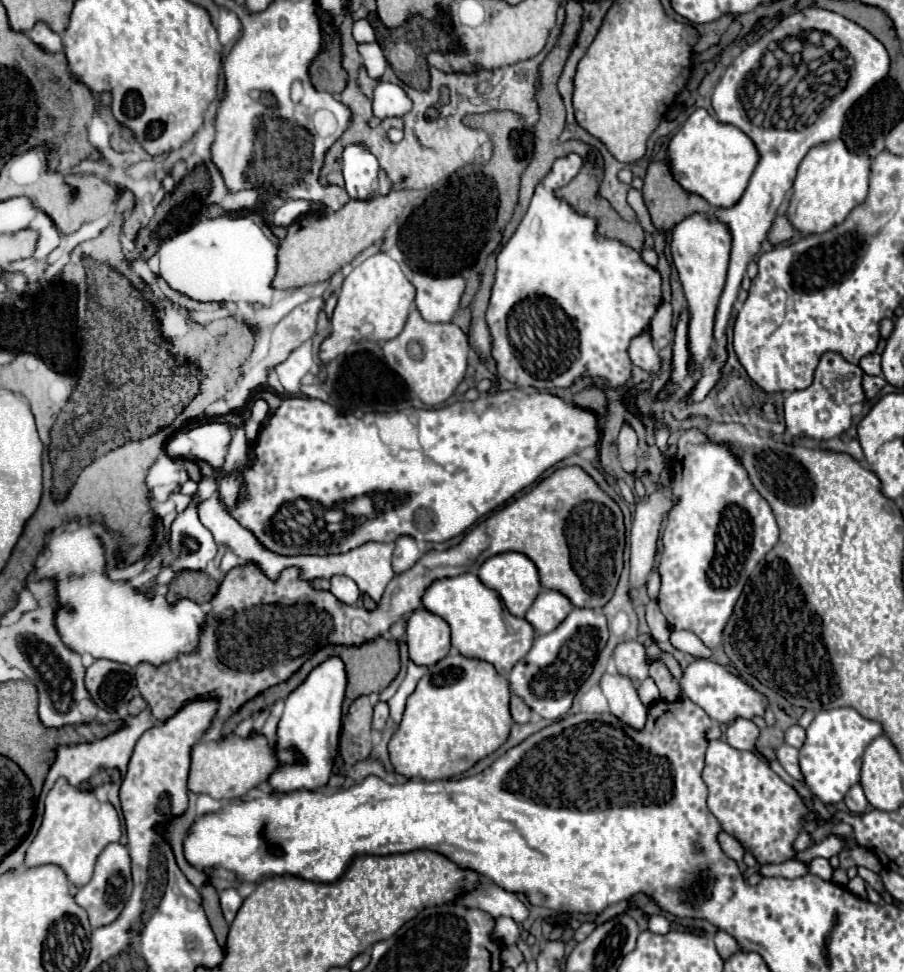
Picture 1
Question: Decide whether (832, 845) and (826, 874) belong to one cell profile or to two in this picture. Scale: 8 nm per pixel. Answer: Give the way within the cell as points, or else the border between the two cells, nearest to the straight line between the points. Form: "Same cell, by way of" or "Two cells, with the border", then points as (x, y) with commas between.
Two cells, with the border (807, 865), (812, 860), (818, 857), (829, 860)

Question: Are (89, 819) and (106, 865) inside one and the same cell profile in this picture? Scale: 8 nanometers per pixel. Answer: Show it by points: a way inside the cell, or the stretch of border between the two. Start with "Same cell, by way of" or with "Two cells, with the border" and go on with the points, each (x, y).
Two cells, with the border (76, 888), (80, 888), (82, 885), (90, 882), (100, 853), (110, 843), (119, 842)

